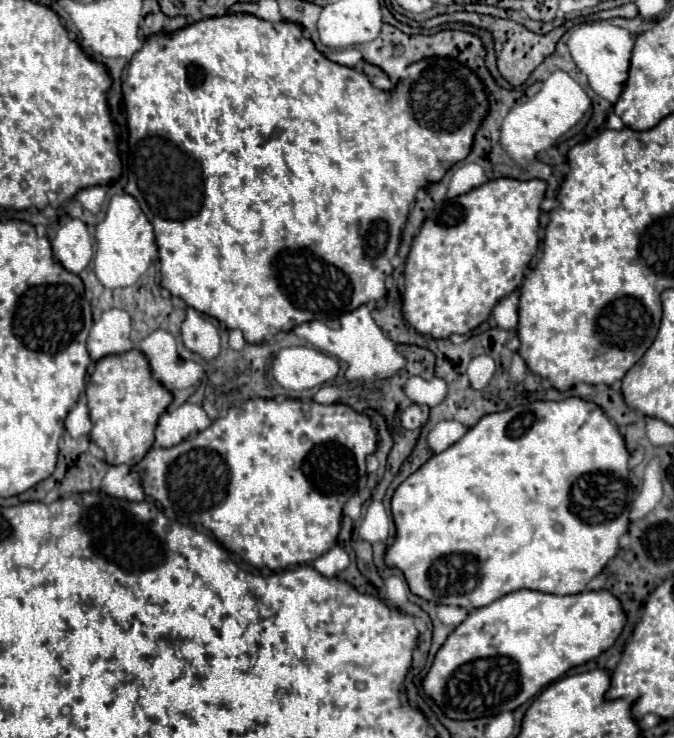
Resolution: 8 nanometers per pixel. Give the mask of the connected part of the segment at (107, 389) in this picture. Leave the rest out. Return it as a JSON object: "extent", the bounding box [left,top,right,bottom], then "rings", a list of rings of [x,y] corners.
{"extent":[87,350,173,466],"rings":[[[139,350],[105,356],[97,362],[87,384],[87,400],[91,412],[91,440],[105,452],[109,464],[135,466],[153,446],[153,430],[159,416],[167,410],[173,396],[151,376],[147,358]]]}

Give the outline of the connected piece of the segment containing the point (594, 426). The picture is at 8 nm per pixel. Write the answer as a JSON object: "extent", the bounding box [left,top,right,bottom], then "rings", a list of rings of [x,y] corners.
{"extent":[385,398,631,610],"rings":[[[567,398],[561,402],[531,402],[523,406],[515,406],[497,414],[487,414],[479,424],[467,430],[467,434],[449,446],[447,450],[429,458],[417,472],[413,472],[393,494],[391,512],[397,526],[397,536],[393,544],[387,548],[385,562],[389,566],[401,568],[405,580],[413,594],[433,600],[437,604],[461,606],[465,610],[475,610],[487,606],[501,596],[533,586],[533,590],[549,592],[549,594],[579,594],[587,588],[587,584],[607,566],[607,562],[617,554],[619,540],[629,530],[629,512],[631,512],[631,482],[629,482],[629,452],[625,446],[625,438],[611,424],[611,420],[603,414],[603,410],[581,398]]]}

